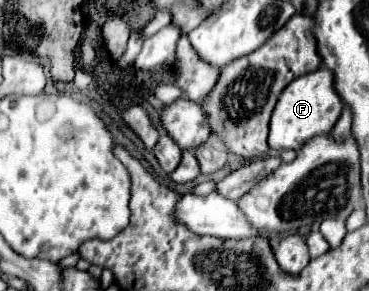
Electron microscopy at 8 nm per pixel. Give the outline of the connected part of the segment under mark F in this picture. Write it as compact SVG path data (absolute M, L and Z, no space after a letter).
M319 68L315 72L309 72L297 80L293 80L279 96L279 102L271 116L271 130L269 130L269 146L273 150L299 150L307 138L313 138L317 134L329 132L337 118L341 116L343 102L341 96L335 90L335 76L329 68Z

